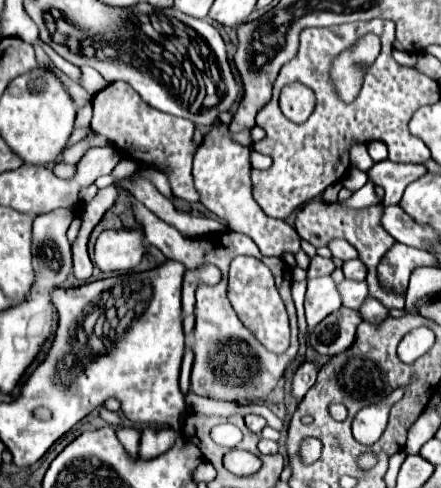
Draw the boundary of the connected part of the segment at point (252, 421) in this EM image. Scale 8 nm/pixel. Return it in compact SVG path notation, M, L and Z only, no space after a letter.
M247 414L247 416L245 416L245 424L247 424L247 428L249 428L251 432L255 432L255 434L259 434L259 432L267 426L265 418L263 418L263 416L257 416L257 414Z

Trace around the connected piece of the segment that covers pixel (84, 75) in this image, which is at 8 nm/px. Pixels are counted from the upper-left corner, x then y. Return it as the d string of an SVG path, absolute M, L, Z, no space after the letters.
M83 66L81 68L81 86L91 94L91 96L95 96L99 90L103 90L105 86L107 86L109 82L97 72L97 70L93 70L93 68L89 68L89 66Z

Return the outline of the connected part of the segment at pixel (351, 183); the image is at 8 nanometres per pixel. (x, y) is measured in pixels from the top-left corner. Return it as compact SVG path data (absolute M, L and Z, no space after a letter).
M351 167L351 169L348 176L343 180L343 186L351 191L356 191L366 184L368 176L355 167Z

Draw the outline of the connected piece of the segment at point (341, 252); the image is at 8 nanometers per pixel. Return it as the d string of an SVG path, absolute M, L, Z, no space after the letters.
M331 240L331 244L327 244L333 258L339 258L339 260L351 260L351 258L357 258L357 252L355 248L347 242L347 240Z

